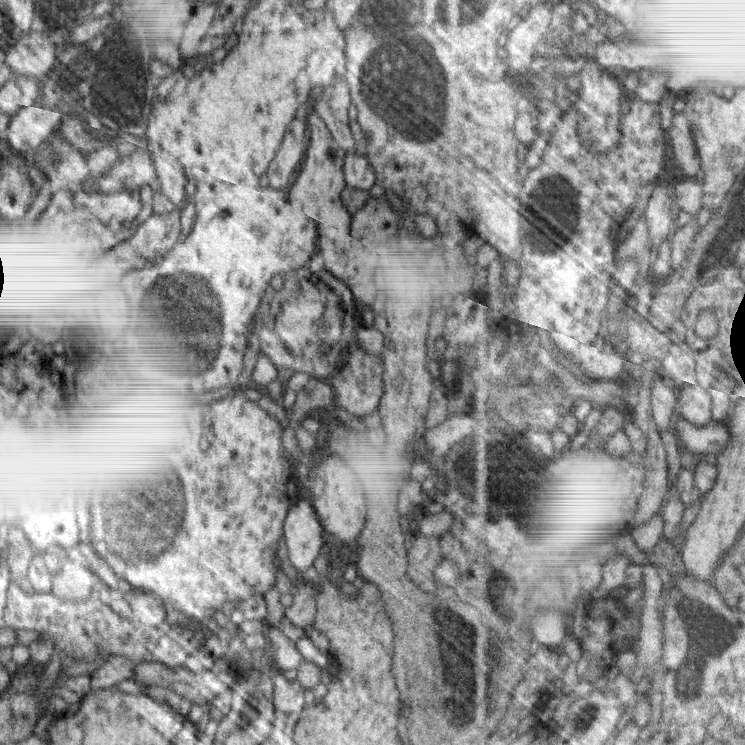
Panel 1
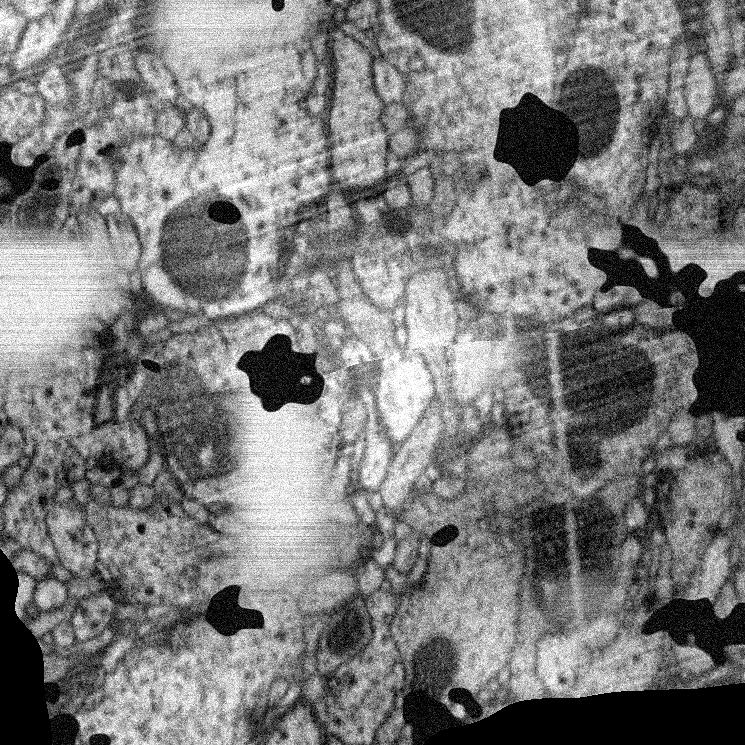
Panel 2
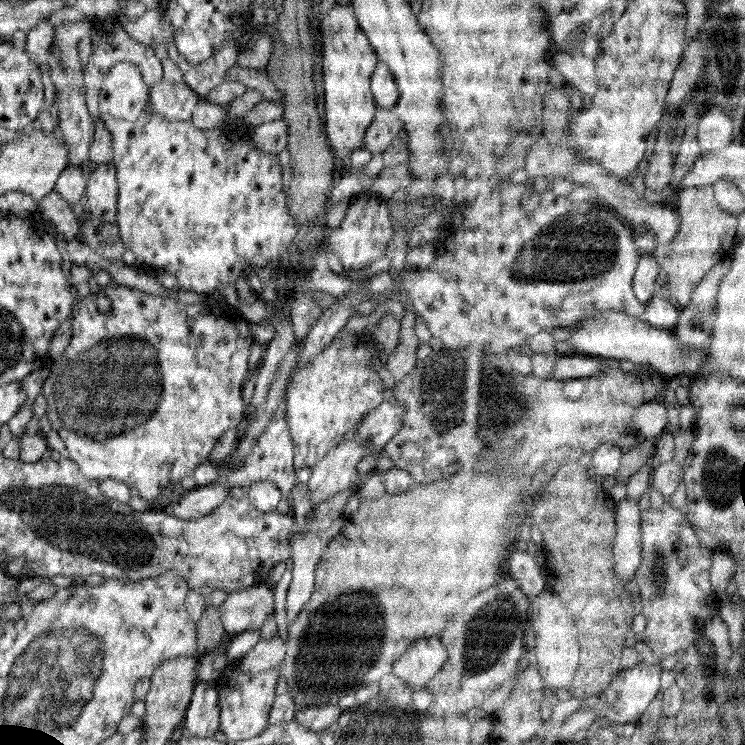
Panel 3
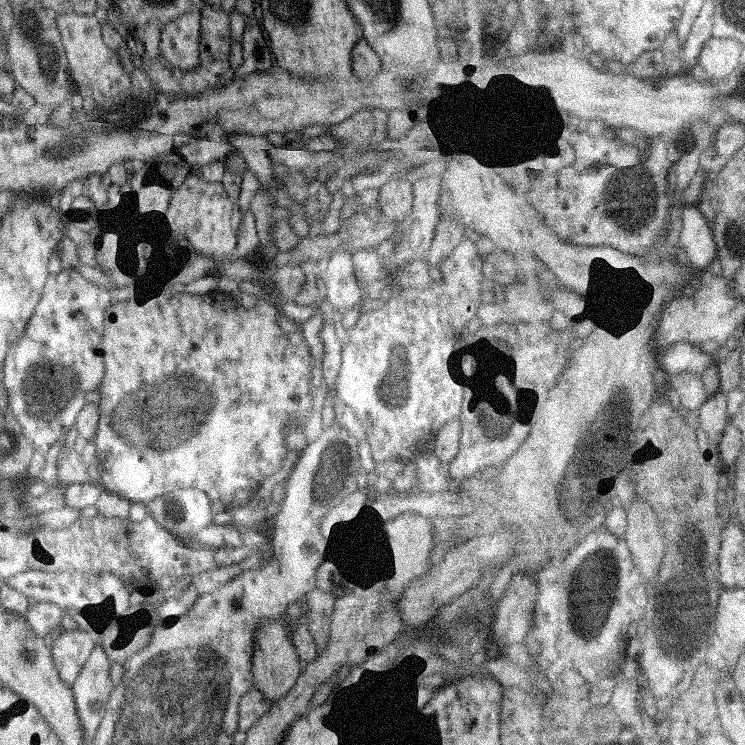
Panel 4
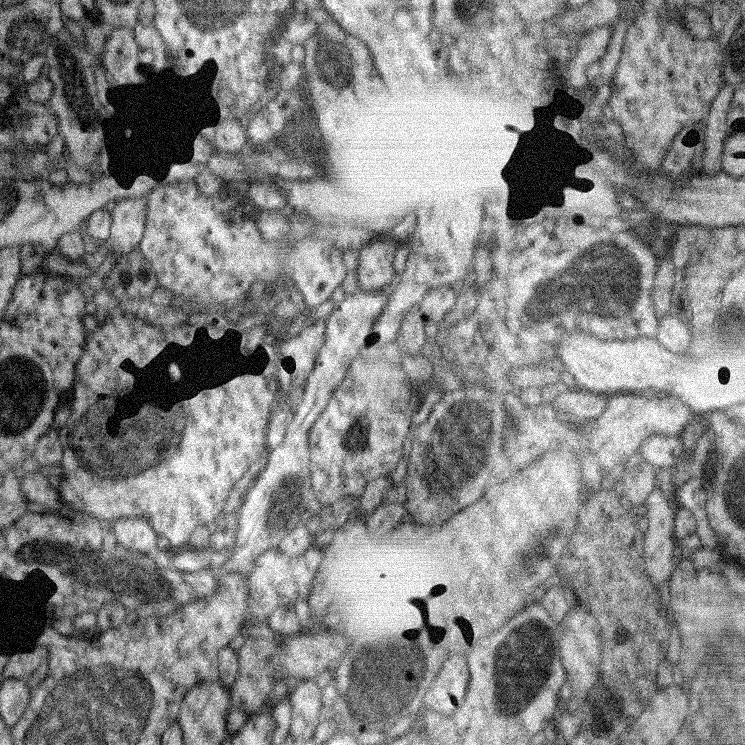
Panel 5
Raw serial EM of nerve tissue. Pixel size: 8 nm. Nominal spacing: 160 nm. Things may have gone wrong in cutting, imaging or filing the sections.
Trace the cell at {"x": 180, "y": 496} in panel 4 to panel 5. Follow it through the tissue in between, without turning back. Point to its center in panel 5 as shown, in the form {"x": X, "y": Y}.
{"x": 136, "y": 534}

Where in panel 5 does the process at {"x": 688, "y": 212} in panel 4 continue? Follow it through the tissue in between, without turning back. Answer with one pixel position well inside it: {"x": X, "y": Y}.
{"x": 677, "y": 335}

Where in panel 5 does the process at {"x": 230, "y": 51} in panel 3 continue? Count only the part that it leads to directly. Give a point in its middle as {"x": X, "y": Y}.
{"x": 230, "y": 139}

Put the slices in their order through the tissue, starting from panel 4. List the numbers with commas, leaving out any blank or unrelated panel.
4, 5, 3, 2, 1

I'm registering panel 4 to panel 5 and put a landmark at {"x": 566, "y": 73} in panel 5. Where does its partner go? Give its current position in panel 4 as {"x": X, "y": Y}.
{"x": 530, "y": 2}

